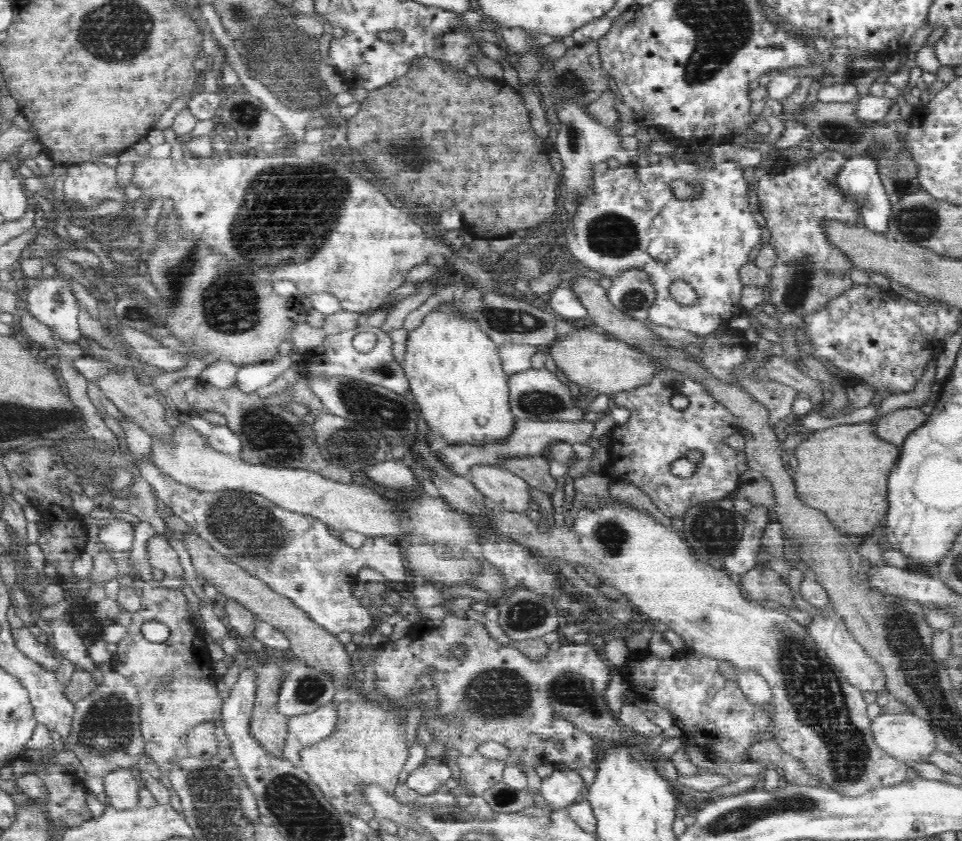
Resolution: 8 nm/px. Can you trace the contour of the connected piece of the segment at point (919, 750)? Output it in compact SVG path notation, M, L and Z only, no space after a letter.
M912 712L878 714L871 723L870 728L876 744L896 760L927 761L928 756L935 750L935 734L929 721L918 719Z

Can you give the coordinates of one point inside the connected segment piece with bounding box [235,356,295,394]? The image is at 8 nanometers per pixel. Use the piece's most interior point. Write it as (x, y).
(250, 377)

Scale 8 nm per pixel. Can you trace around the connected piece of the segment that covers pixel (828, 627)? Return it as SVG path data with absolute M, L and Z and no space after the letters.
M829 612L826 616L814 615L810 624L807 625L807 634L816 646L822 647L838 670L843 672L843 676L848 679L852 686L861 691L887 691L886 679L883 668L856 642L852 633L846 628L844 621L834 612Z

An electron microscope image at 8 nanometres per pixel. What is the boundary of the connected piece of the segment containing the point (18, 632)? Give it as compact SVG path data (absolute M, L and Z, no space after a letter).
M25 626L19 629L11 628L15 645L24 655L42 665L44 669L56 671L60 664L60 656L50 647L41 644Z

